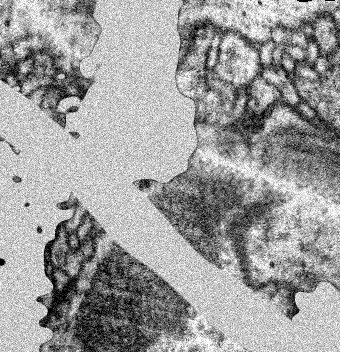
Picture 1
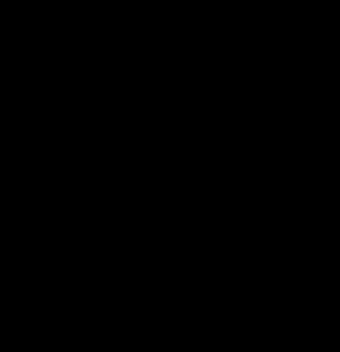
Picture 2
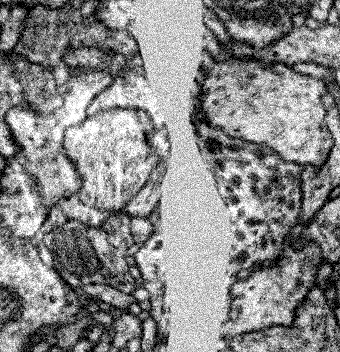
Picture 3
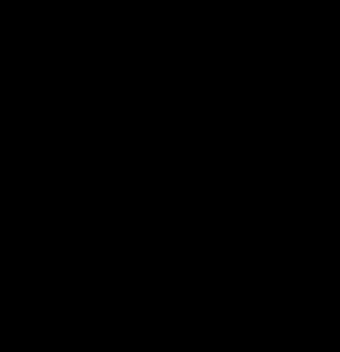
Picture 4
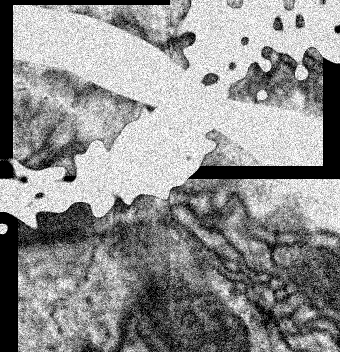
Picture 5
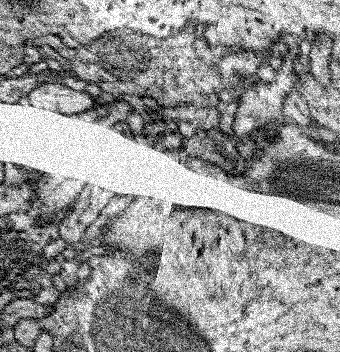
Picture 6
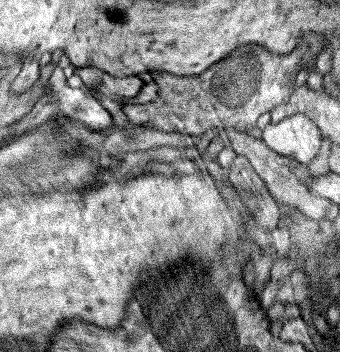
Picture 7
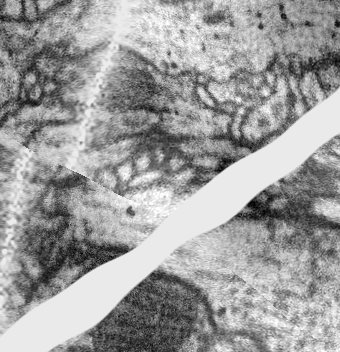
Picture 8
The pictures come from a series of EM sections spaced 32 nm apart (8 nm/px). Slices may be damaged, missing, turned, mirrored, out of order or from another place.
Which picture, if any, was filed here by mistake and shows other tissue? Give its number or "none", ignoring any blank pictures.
3

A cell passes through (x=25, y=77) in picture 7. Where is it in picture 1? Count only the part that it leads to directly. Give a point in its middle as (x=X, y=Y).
(x=323, y=32)

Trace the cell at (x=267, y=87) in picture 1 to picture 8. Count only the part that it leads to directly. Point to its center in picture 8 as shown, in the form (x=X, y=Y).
(x=260, y=122)

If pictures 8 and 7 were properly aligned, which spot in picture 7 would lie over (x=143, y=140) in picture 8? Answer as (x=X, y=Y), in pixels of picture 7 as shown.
(x=216, y=134)

